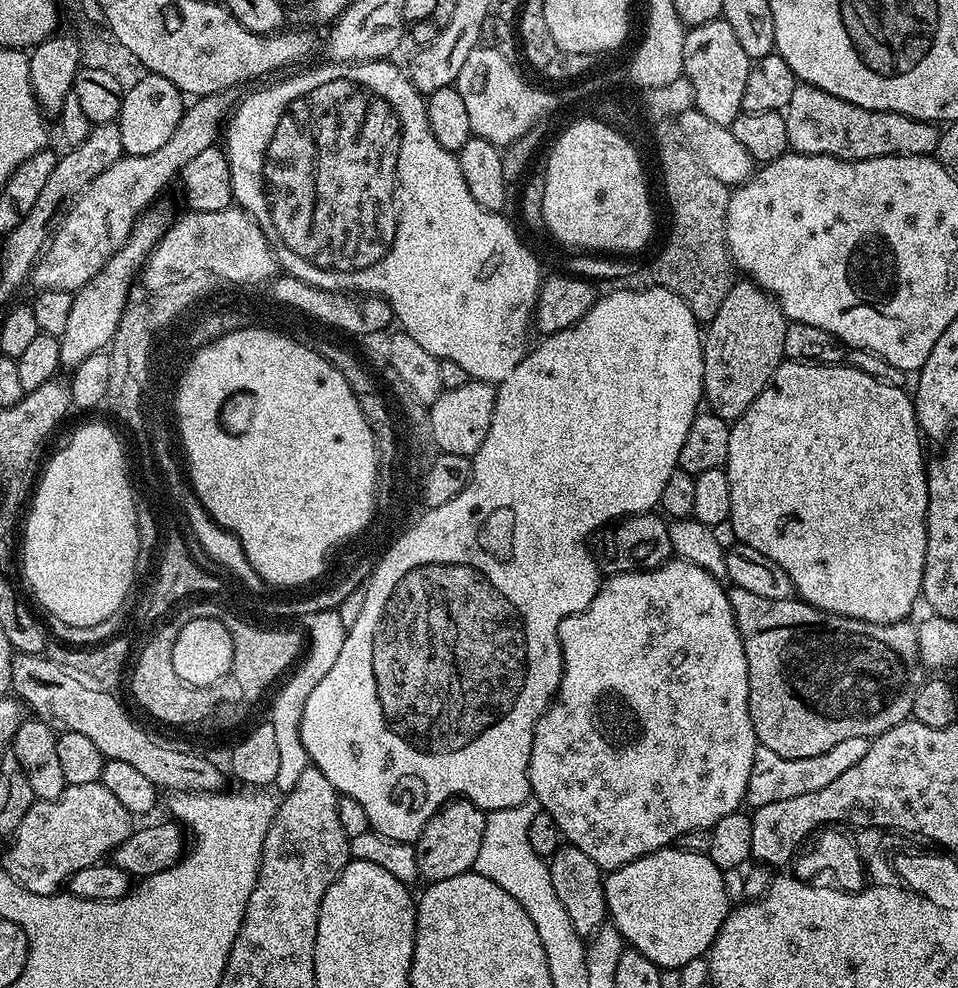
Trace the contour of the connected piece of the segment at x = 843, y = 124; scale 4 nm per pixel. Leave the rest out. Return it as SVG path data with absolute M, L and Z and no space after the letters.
M797 83L794 95L784 107L786 138L793 152L833 156L843 160L865 160L883 156L932 156L941 129L930 120L915 120L906 114L866 110L813 84Z

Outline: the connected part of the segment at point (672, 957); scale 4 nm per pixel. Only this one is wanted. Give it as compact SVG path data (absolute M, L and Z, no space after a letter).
M675 846L660 848L626 866L616 868L604 878L604 893L611 927L620 932L631 951L650 958L661 970L684 970L687 964L707 957L708 950L722 930L722 922L729 914L724 873L714 861L702 852L687 852Z

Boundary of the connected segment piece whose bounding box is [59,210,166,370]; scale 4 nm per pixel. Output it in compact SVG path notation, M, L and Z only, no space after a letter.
M149 210L136 221L128 241L123 248L111 256L106 266L90 283L82 286L72 297L72 309L70 319L66 325L66 334L60 337L60 349L62 350L61 365L65 369L73 370L90 354L103 352L112 343L115 331L121 328L124 316L124 307L128 304L128 295L132 292L132 283L137 283L148 256L156 248L160 238L164 235L166 221L156 213L156 210Z

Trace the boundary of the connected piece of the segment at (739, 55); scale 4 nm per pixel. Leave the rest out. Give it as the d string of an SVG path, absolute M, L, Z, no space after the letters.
M723 18L689 27L684 33L684 76L692 83L692 96L696 99L695 111L706 114L710 122L732 125L734 118L742 111L742 93L746 90L746 78L750 78L753 63L746 50L742 50L734 30L730 30Z

